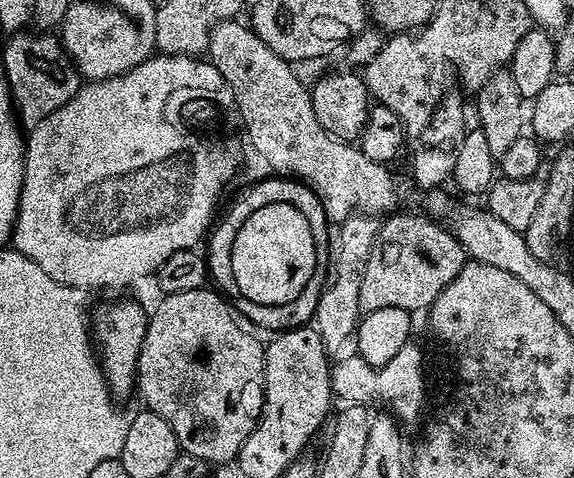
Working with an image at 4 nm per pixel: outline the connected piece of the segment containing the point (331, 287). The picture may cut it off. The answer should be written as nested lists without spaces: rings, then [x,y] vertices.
[[[371,213],[350,215],[344,223],[338,224],[339,236],[334,236],[335,255],[333,251],[333,278],[323,288],[322,293],[314,300],[315,318],[313,326],[318,331],[325,349],[329,353],[342,352],[343,346],[350,344],[355,338],[355,328],[359,326],[361,312],[361,277],[365,273],[365,265],[369,261],[369,253],[373,253],[375,238],[379,232],[380,220]]]

